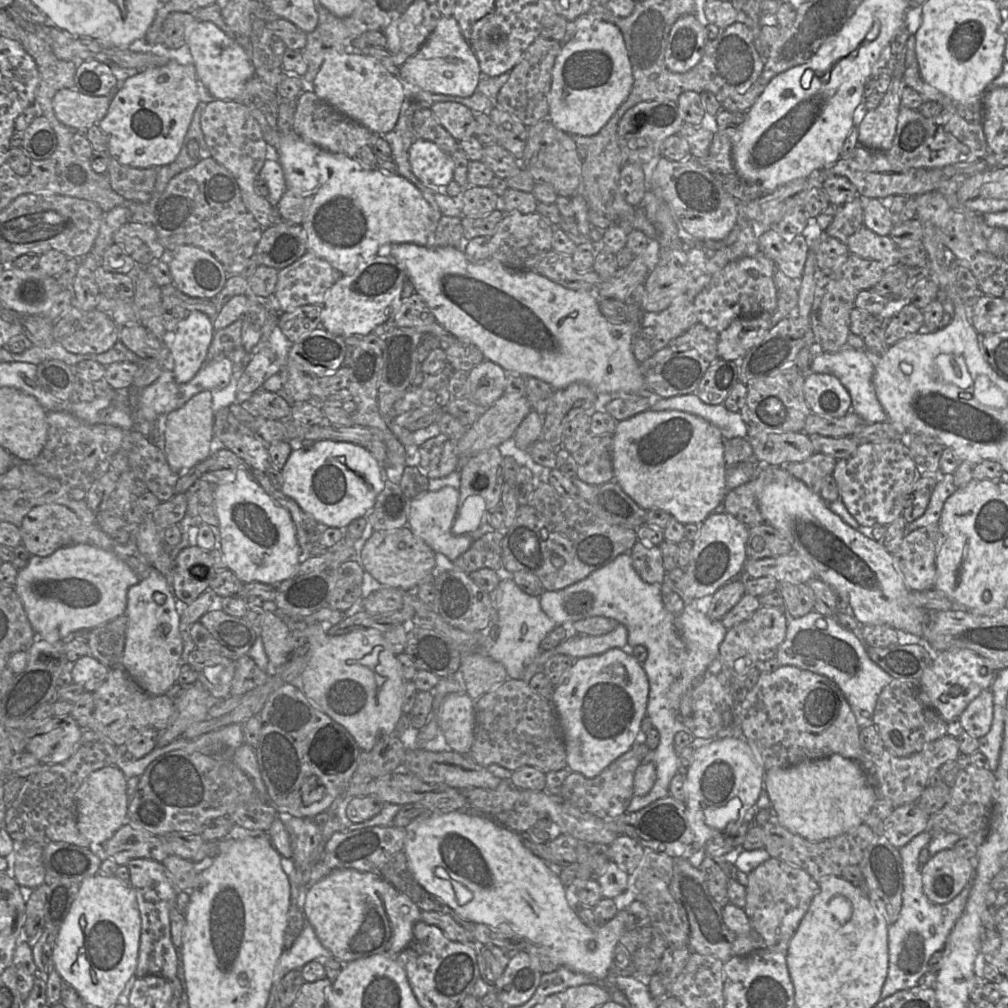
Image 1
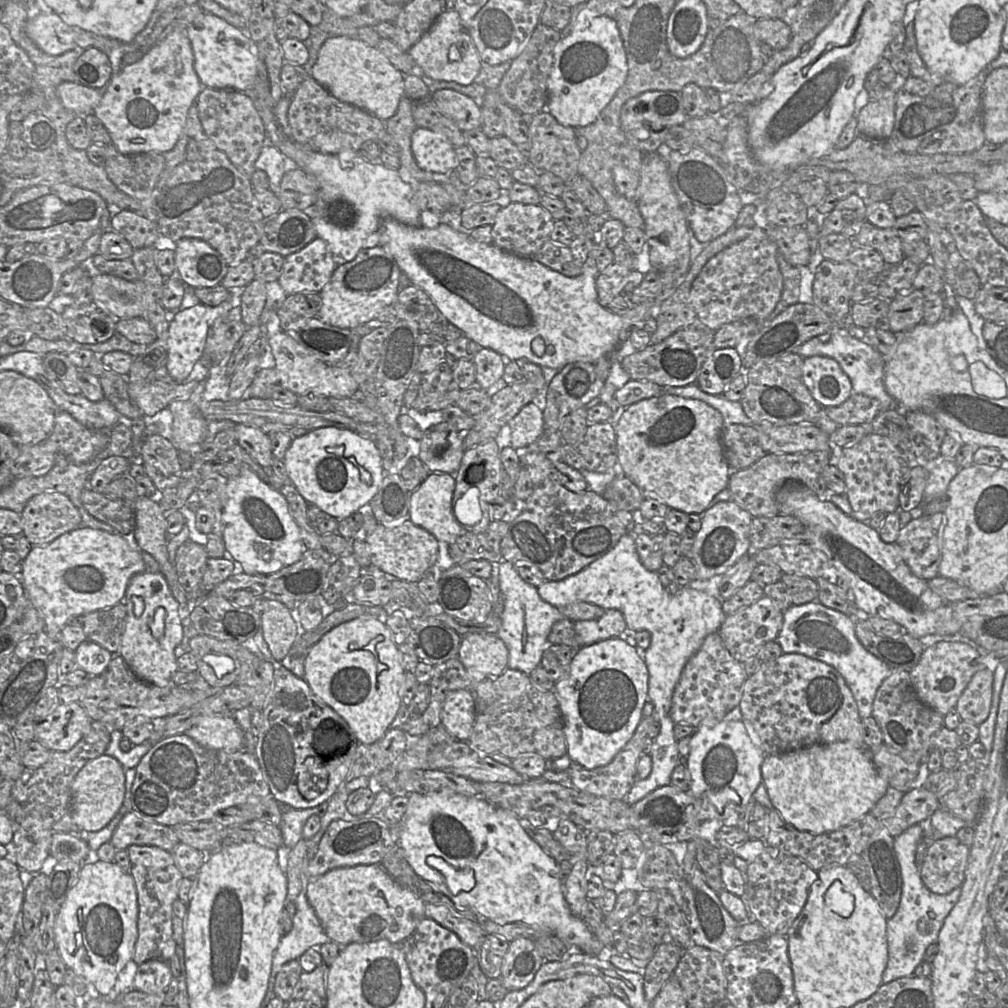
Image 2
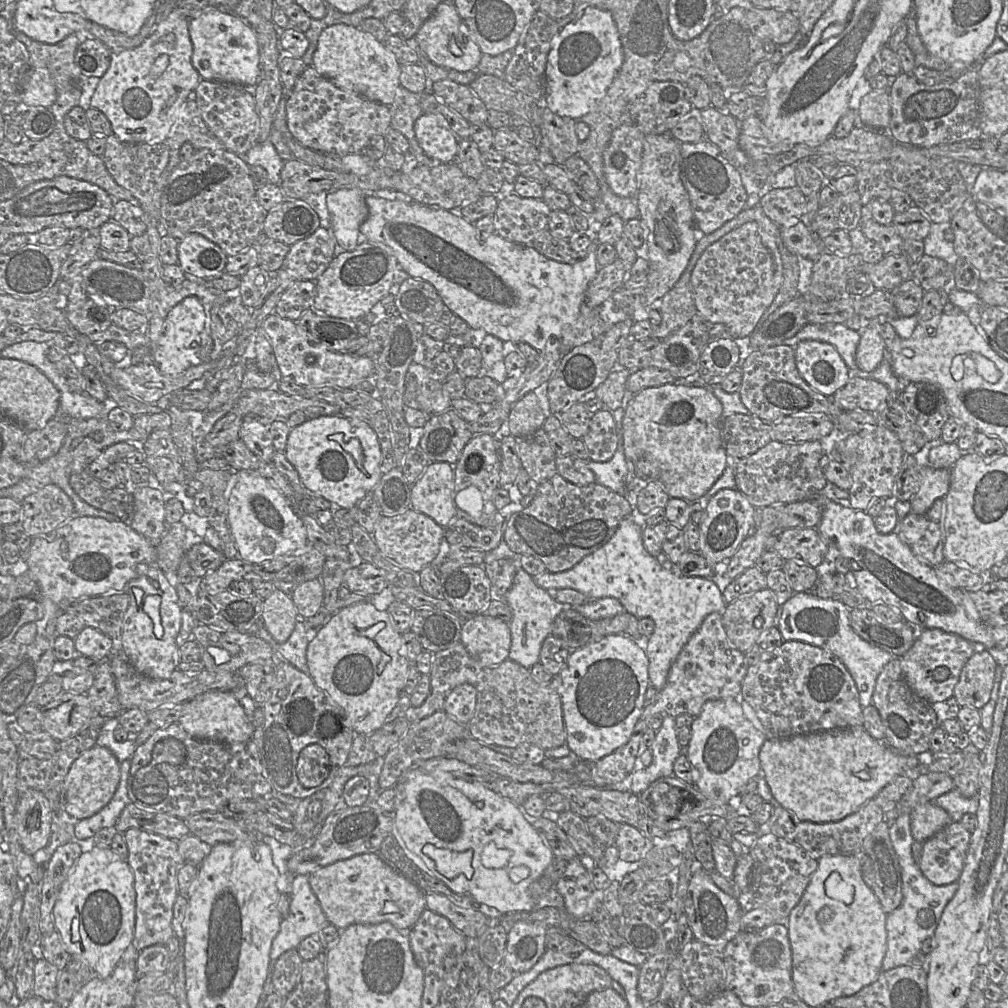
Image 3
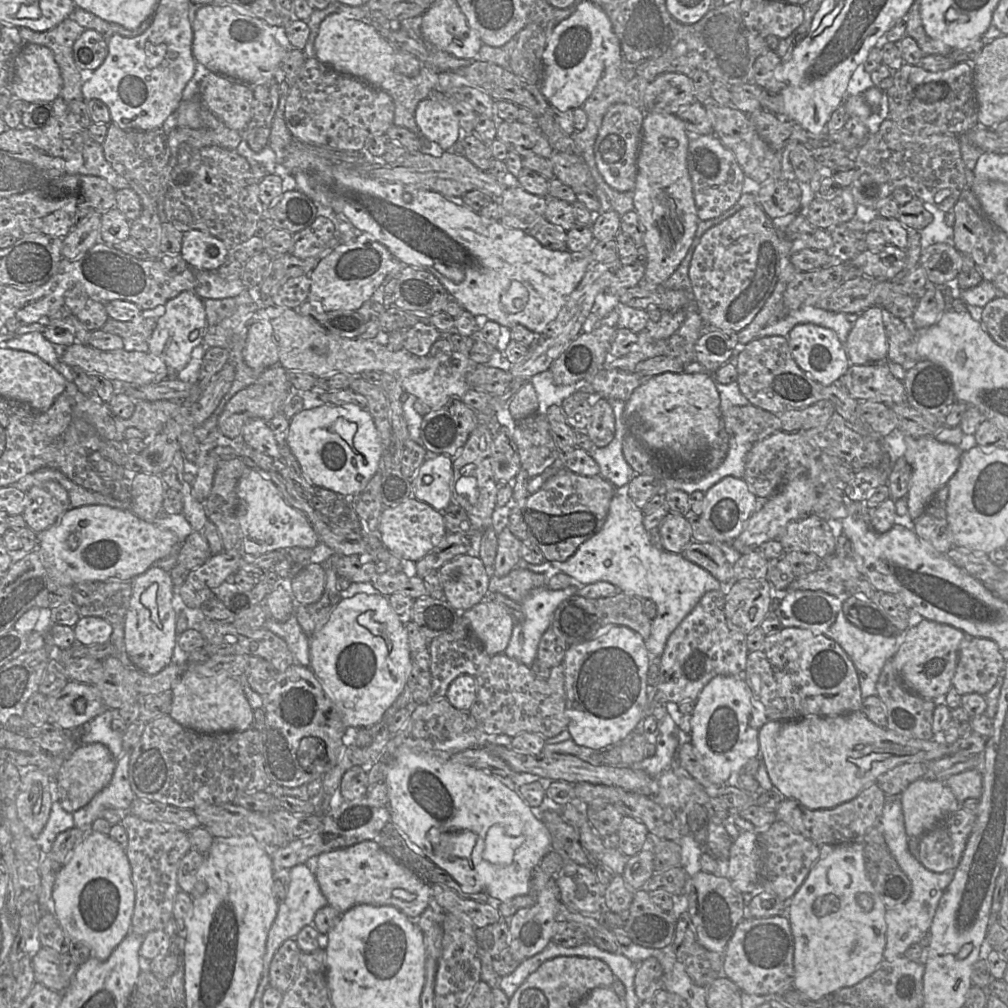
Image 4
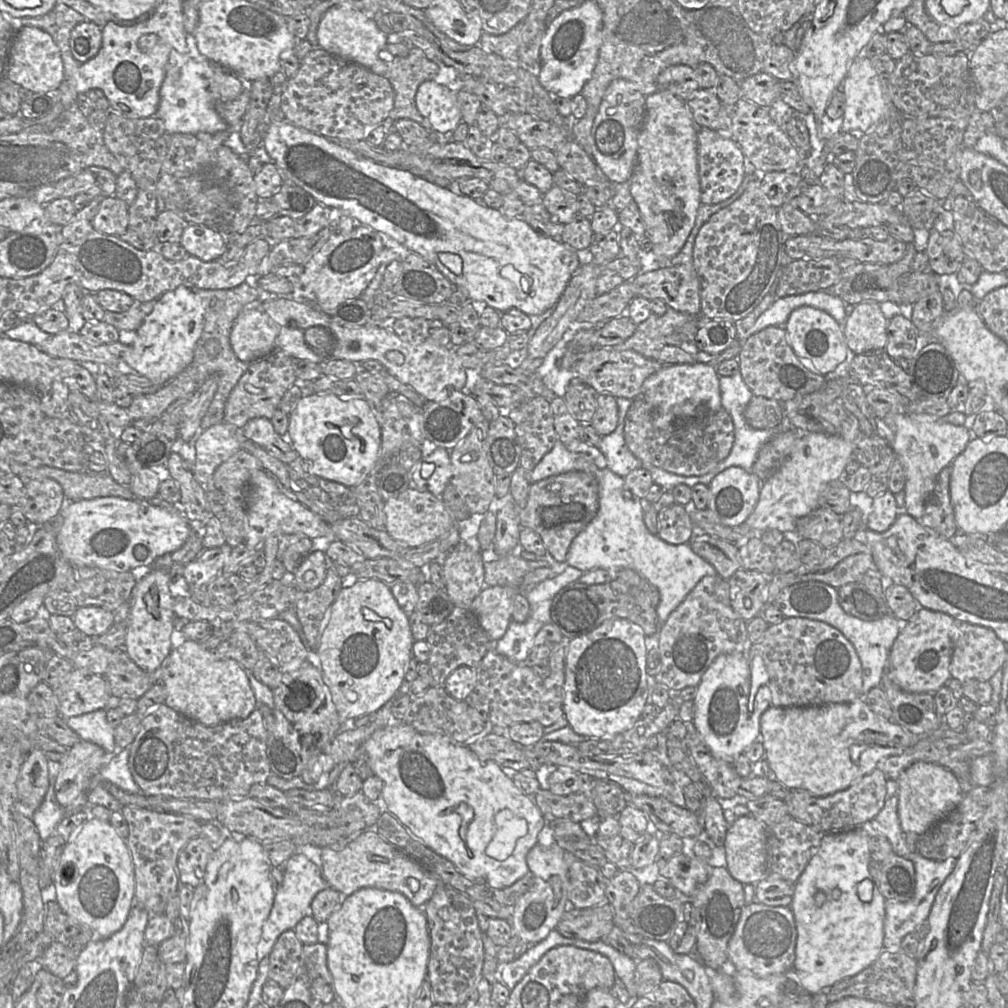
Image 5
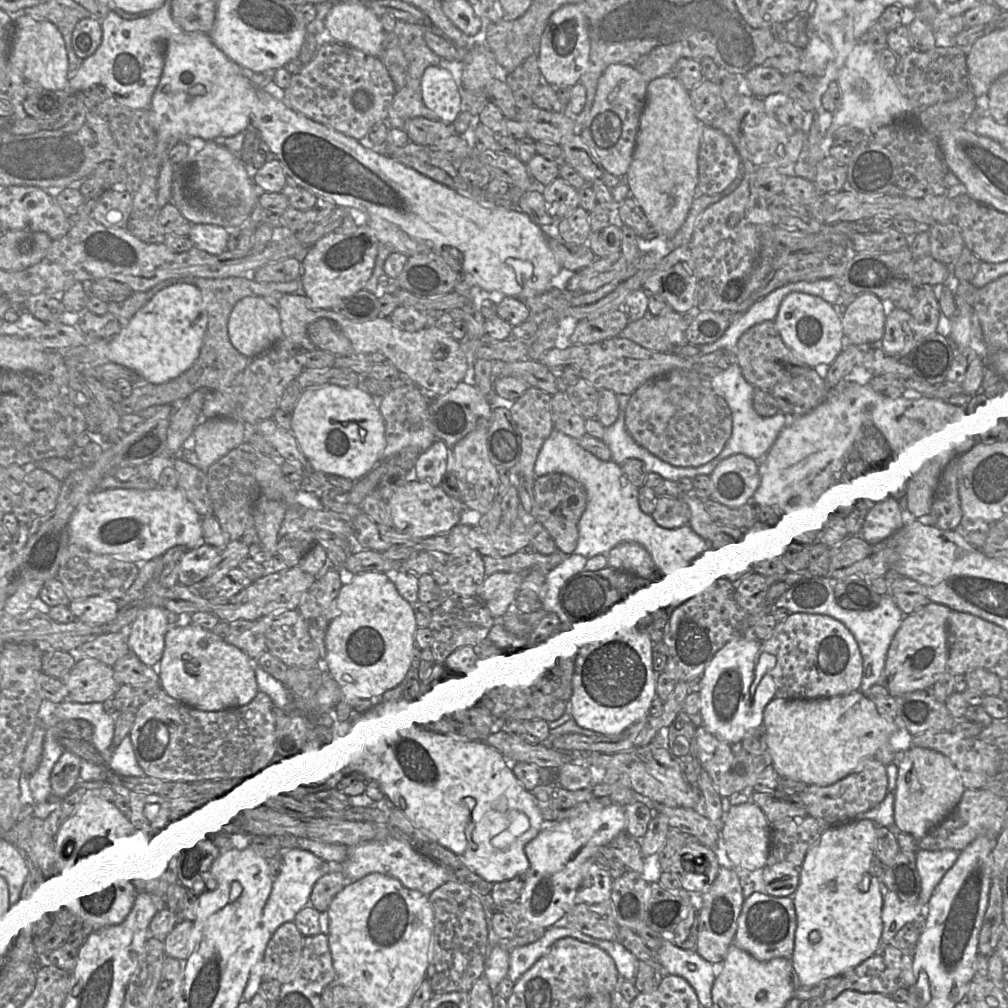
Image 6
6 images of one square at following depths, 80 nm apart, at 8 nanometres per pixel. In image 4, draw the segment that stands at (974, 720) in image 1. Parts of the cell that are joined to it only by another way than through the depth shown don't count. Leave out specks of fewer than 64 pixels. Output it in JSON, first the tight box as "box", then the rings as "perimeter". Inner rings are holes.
{"box":[952,635,1005,696],"perimeter":[[[965,635],[952,685],[961,696],[969,693],[986,696],[1005,664],[1005,657],[993,640]]]}

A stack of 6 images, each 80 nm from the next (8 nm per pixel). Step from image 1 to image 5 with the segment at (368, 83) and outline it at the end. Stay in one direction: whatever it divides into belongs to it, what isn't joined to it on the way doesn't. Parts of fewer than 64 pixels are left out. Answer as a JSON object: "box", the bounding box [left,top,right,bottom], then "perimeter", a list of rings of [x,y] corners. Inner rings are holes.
{"box":[317,6,394,76],"perimeter":[[[340,6],[331,7],[330,9],[328,9],[326,11],[326,13],[323,15],[323,17],[322,17],[322,19],[321,19],[321,21],[319,23],[318,30],[317,30],[317,47],[325,50],[326,52],[328,52],[328,53],[330,53],[330,54],[332,54],[332,55],[334,55],[334,56],[336,56],[338,58],[341,58],[341,59],[349,61],[349,62],[357,63],[357,64],[369,69],[370,71],[374,72],[375,74],[385,76],[386,72],[388,70],[388,65],[390,63],[390,57],[394,57],[394,56],[392,56],[388,52],[387,35],[378,28],[375,21],[367,14],[368,13],[364,13],[363,11],[356,10],[356,9],[353,9],[351,7],[340,7]]]}

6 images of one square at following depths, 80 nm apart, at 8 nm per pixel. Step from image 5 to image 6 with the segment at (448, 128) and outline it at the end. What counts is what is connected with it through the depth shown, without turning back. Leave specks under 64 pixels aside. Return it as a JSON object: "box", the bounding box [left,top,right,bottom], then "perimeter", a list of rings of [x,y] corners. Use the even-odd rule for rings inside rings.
{"box":[421,65,462,124],"perimeter":[[[439,65],[425,69],[421,93],[425,105],[443,123],[453,124],[462,112],[460,87],[452,74]]]}

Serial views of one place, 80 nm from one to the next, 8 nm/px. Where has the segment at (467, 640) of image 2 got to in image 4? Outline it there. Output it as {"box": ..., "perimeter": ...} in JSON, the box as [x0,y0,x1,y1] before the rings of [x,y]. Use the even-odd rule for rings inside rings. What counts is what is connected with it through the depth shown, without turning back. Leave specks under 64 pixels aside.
{"box":[461,598,515,656],"perimeter":[[[485,598],[461,614],[489,656],[504,653],[515,623],[506,606]]]}

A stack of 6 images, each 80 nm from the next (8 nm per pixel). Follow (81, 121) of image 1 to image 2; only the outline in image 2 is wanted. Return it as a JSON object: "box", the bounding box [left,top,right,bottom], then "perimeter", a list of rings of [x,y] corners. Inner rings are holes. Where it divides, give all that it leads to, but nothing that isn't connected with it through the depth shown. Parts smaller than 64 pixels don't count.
{"box":[57,82,106,116],"perimeter":[[[62,82],[57,88],[57,95],[63,106],[78,116],[94,113],[106,88],[92,89],[77,82]]]}

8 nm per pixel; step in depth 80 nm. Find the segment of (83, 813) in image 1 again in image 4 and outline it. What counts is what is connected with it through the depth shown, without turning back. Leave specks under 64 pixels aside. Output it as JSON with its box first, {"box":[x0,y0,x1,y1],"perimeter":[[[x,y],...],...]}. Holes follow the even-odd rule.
{"box":[57,743,116,813],"perimeter":[[[80,743],[62,764],[57,775],[57,791],[62,808],[74,813],[86,806],[93,797],[111,781],[116,766],[116,759],[109,749],[100,743]]]}

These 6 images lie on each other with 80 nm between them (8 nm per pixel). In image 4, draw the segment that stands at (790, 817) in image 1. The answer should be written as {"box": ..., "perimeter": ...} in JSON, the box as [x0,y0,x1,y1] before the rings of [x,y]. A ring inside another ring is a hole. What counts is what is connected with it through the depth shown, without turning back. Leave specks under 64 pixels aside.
{"box":[758,710,949,809],"perimeter":[[[863,710],[823,717],[810,715],[795,721],[768,720],[759,731],[758,757],[764,762],[773,787],[784,799],[794,799],[805,807],[831,809],[854,799],[877,782],[879,776],[904,763],[928,764],[949,754],[949,746],[935,739],[914,739],[871,722]]]}

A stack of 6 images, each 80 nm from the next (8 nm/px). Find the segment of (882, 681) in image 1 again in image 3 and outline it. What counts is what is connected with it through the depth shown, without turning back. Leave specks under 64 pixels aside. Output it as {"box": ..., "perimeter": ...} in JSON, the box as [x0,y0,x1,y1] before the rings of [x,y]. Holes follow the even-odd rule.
{"box":[777,592,893,708],"perimeter":[[[813,592],[794,593],[780,606],[777,626],[784,641],[802,641],[838,657],[855,682],[862,708],[873,704],[877,678],[893,657],[888,652],[870,645],[853,630],[850,625],[849,610],[841,601],[821,598]]]}

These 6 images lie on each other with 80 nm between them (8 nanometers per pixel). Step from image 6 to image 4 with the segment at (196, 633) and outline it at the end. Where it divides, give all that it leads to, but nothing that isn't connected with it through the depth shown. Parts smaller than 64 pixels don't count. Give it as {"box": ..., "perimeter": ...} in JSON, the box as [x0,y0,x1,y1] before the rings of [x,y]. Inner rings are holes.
{"box":[170,663,254,734],"perimeter":[[[188,663],[188,668],[172,688],[170,716],[180,725],[203,734],[243,732],[253,726],[254,710],[243,688],[228,673],[212,672],[207,666]]]}

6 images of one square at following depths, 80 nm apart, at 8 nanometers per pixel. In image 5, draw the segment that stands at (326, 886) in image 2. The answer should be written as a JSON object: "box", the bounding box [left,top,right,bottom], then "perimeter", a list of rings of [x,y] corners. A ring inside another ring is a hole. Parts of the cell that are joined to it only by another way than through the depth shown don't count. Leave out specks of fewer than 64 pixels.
{"box":[321,829,440,908],"perimeter":[[[375,829],[366,830],[353,838],[345,847],[325,847],[321,851],[321,872],[327,885],[338,891],[343,898],[362,888],[378,888],[404,895],[410,903],[423,908],[440,885],[440,881],[418,864],[398,852]]]}

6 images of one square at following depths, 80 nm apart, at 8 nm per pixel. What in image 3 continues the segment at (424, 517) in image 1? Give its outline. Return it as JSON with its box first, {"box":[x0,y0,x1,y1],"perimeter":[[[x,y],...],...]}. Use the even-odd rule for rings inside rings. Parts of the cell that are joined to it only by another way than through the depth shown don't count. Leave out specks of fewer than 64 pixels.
{"box":[411,462,459,528],"perimeter":[[[429,462],[420,478],[411,485],[411,508],[446,528],[459,518],[453,490],[454,466],[447,462]]]}

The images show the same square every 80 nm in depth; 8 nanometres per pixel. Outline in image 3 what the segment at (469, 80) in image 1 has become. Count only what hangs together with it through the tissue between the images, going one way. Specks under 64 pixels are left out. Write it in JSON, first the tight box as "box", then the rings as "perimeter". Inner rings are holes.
{"box":[417,1,482,72],"perimeter":[[[442,1],[417,32],[420,49],[436,65],[460,72],[477,69],[482,52],[472,39],[454,4]]]}

